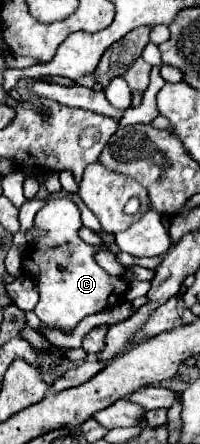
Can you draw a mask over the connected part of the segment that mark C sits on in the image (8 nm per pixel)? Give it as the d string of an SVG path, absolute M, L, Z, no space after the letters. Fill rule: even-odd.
M55 196L47 200L35 216L35 226L45 230L45 234L27 246L23 254L23 268L39 284L41 298L35 306L35 314L43 326L73 330L85 316L97 314L123 300L127 280L123 280L123 276L109 276L93 260L93 254L103 246L91 246L79 238L77 232L81 228L81 212L71 198ZM57 266L65 266L65 272L61 272Z

